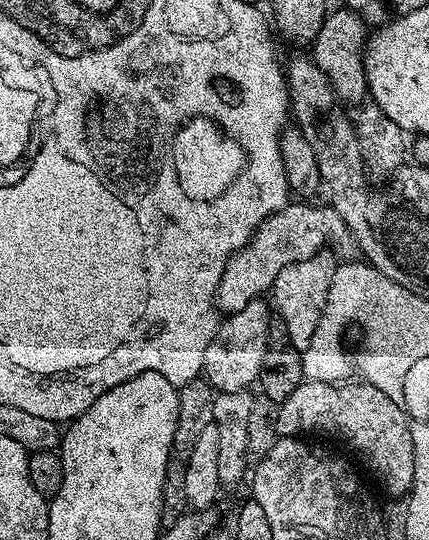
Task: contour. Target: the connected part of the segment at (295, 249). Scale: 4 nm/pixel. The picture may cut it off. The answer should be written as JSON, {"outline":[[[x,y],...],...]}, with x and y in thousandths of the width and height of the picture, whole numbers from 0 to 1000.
{"outline":[[[671,374],[655,389],[606,411],[585,435],[585,446],[534,478],[501,539],[501,567],[513,580],[536,581],[562,574],[562,567],[580,557],[629,543],[646,507],[655,507],[664,493],[746,472],[760,452],[783,459],[800,474],[830,465],[828,443],[786,389],[769,381],[732,385],[730,380],[725,374]]]}

